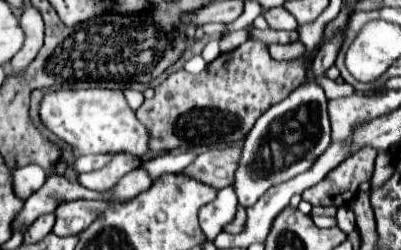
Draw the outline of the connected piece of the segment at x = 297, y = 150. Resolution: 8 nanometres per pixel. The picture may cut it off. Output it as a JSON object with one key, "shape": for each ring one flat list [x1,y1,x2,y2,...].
{"shape":[[342,34,328,40,312,62,312,76,308,76,306,82,298,86,288,98,266,110,256,120,254,128,248,132,242,148,240,166,236,170,236,180,232,184,236,188,238,202,244,208,252,208,270,186,286,182,308,170,314,164,314,160,330,146,330,120,326,108,328,98,322,86,316,82,316,78,324,76,326,70,334,64,340,42]]}

